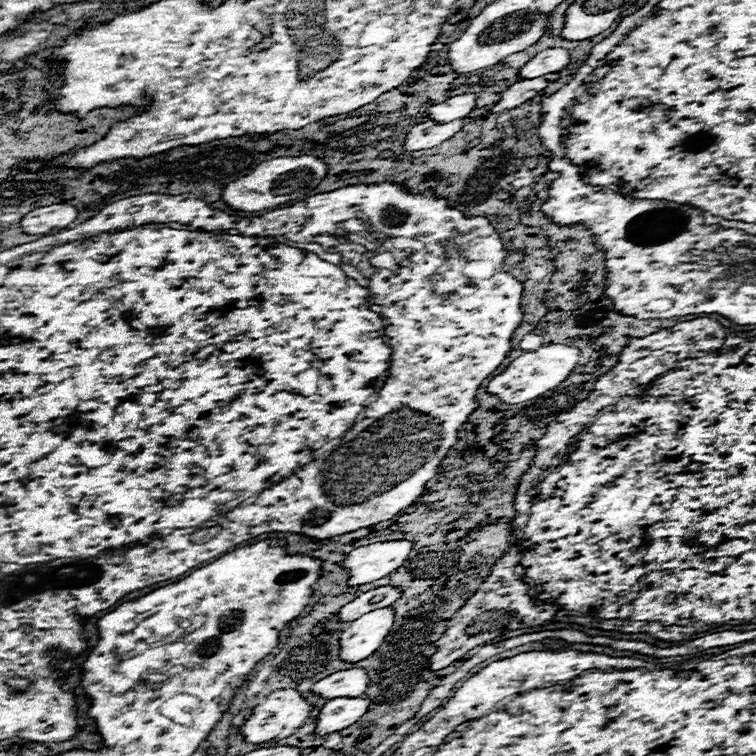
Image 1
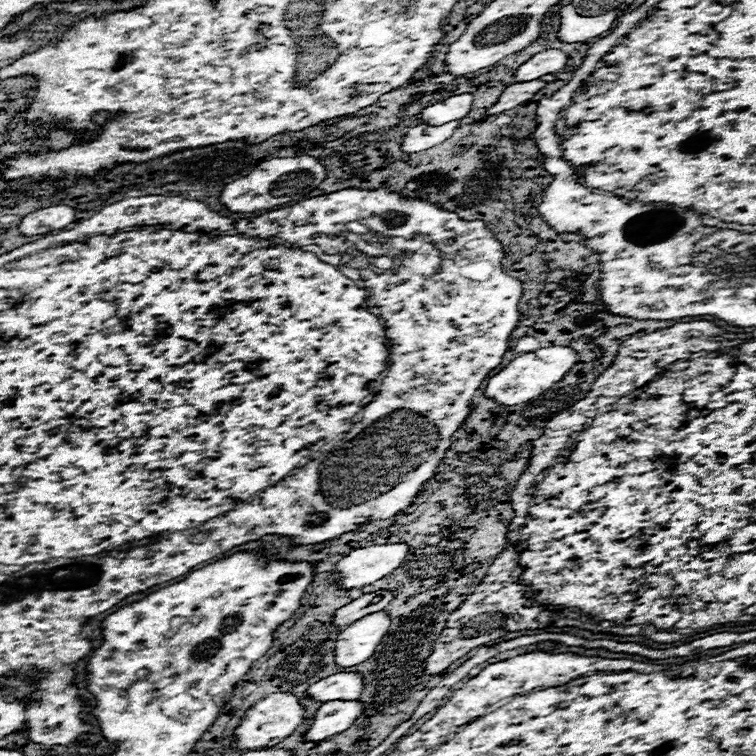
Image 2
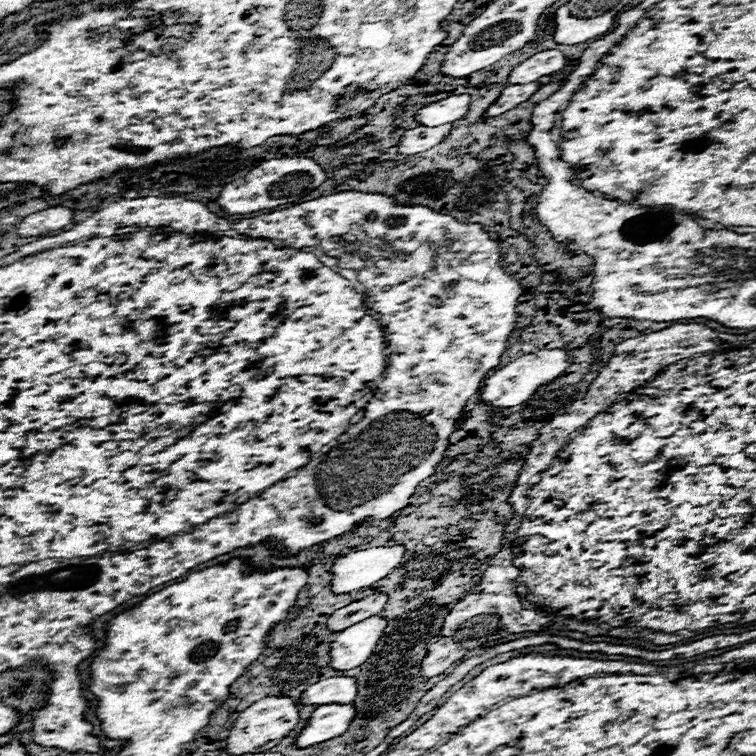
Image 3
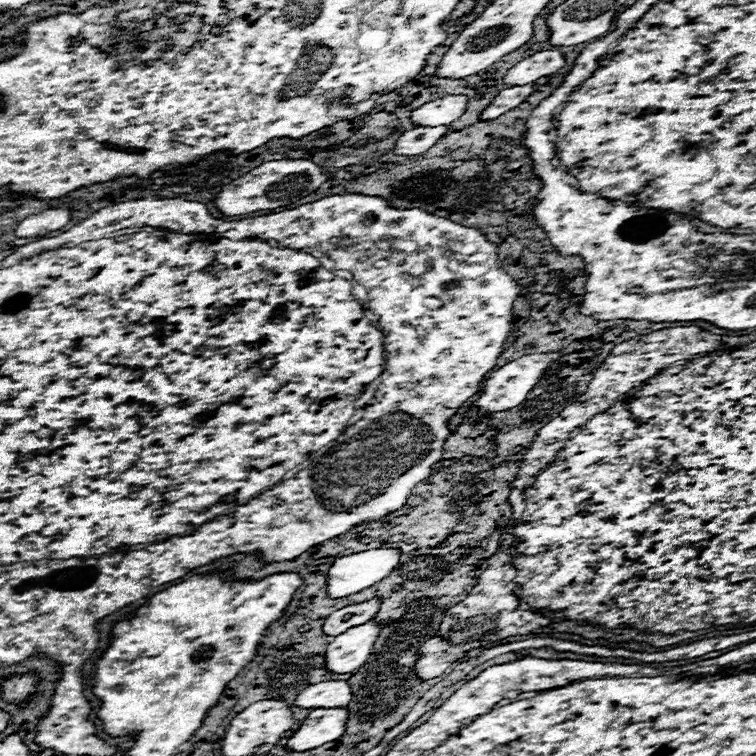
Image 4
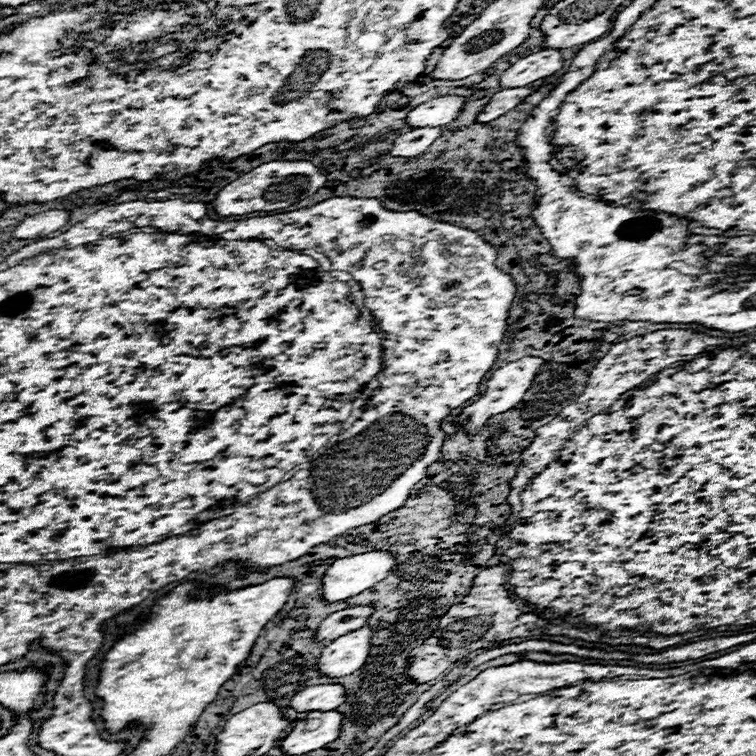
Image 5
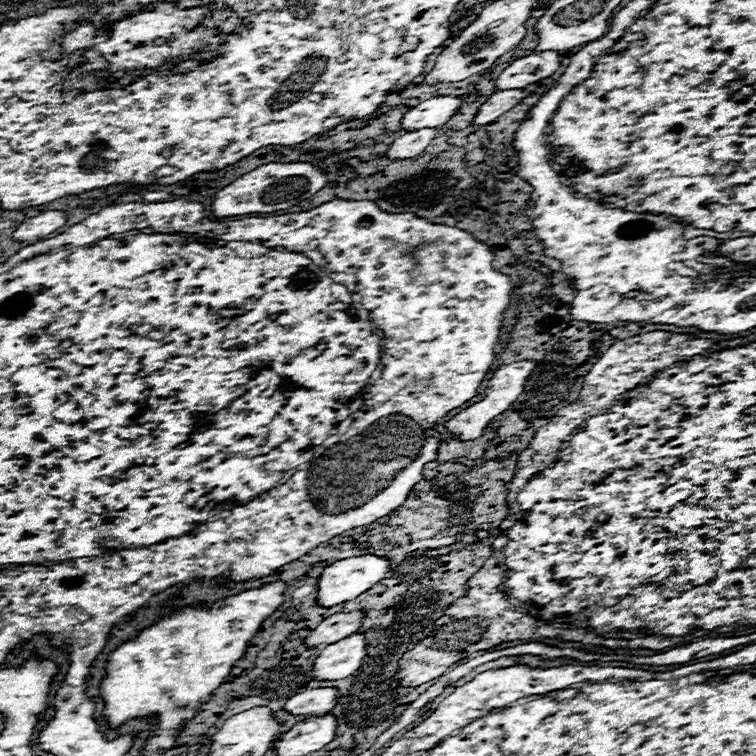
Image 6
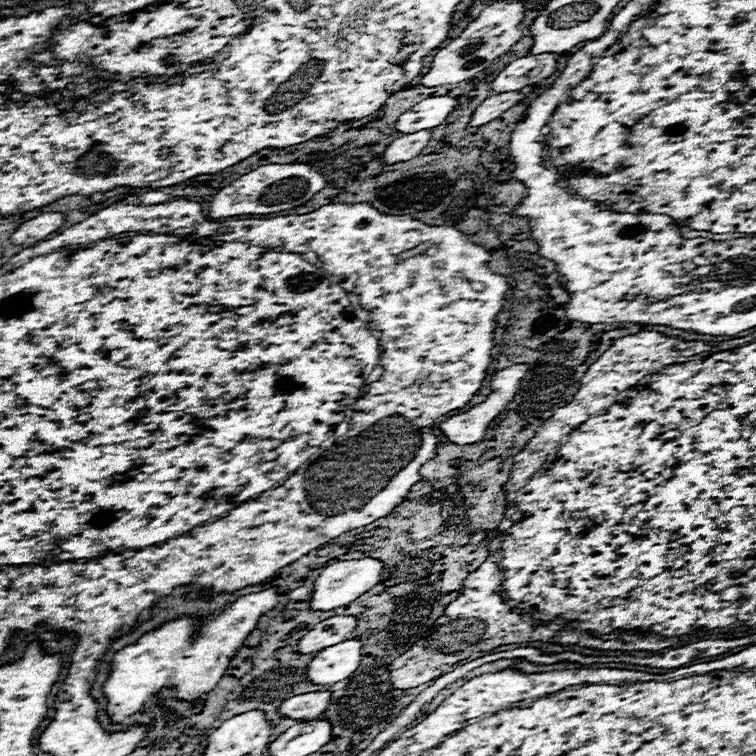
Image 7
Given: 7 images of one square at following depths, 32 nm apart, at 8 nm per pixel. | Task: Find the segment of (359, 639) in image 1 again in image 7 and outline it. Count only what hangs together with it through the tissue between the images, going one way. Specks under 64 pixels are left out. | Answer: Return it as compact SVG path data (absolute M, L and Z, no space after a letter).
M344 640L318 652L306 666L306 680L312 684L336 684L360 666L360 640Z

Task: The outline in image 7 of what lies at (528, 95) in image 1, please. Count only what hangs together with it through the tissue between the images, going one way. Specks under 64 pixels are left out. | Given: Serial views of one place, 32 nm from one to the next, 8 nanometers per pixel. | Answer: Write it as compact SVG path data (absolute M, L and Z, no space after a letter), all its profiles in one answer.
M504 92L504 94L494 94L490 98L486 98L472 114L468 126L484 126L490 120L498 118L502 112L506 112L508 108L516 106L520 100L524 98L522 92Z

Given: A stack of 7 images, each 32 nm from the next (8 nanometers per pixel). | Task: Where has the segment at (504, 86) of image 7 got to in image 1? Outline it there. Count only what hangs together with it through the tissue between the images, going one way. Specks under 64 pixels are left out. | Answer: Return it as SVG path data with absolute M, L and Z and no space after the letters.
M548 48L544 52L538 52L532 60L528 60L520 72L518 78L522 80L532 80L536 76L544 76L544 74L552 74L552 72L560 72L566 68L566 64L570 62L570 54L564 48Z

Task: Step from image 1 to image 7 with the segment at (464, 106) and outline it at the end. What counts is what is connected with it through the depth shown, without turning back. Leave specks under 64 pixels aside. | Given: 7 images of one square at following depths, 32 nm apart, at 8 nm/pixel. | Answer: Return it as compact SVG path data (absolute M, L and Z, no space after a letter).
M436 96L436 98L422 100L396 120L396 132L408 134L424 128L428 130L436 128L446 120L446 116L456 108L456 104L458 102L450 96Z

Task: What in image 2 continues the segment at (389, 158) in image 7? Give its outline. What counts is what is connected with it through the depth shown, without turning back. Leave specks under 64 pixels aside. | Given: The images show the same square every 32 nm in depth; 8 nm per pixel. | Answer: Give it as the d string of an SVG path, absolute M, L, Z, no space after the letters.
M458 120L442 124L442 126L428 126L428 124L418 124L414 128L410 128L402 140L402 152L406 154L414 154L414 152L422 152L428 150L432 146L438 146L440 142L444 142L446 138L452 136L452 132L458 128Z

